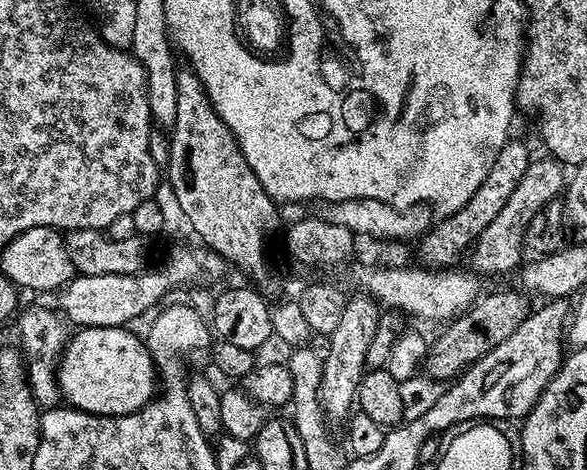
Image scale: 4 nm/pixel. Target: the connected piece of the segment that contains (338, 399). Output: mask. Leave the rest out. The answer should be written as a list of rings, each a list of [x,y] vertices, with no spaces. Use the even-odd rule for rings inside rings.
[[[364,293],[350,294],[343,318],[331,334],[327,336],[329,352],[323,355],[323,381],[321,382],[321,403],[325,407],[326,416],[330,420],[344,420],[354,410],[357,390],[360,381],[367,372],[367,348],[371,345],[371,337],[375,337],[375,329],[379,325],[383,311],[376,299]]]

